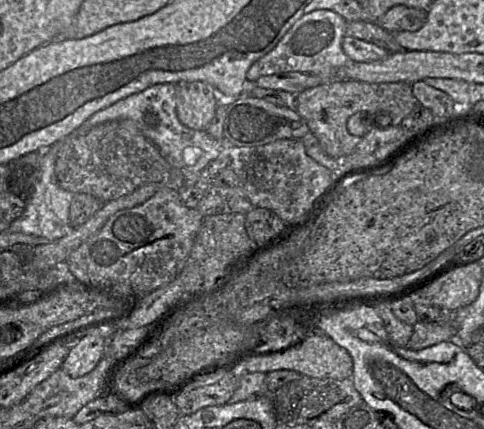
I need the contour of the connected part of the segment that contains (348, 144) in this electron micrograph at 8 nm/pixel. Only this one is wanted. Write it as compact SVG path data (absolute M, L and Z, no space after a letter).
M356 80L333 81L308 88L296 96L296 111L305 119L324 151L333 158L350 155L363 137L349 133L349 118L359 112L367 112L371 119L380 115L380 125L397 126L419 105L413 95L412 85L407 82L367 83Z

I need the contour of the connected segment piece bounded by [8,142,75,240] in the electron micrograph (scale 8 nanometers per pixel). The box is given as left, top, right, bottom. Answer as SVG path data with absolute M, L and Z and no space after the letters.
M57 142L45 150L38 151L43 151L39 178L22 215L11 223L8 231L56 240L67 236L73 230L69 223L69 208L75 193L64 190L58 185L55 175Z

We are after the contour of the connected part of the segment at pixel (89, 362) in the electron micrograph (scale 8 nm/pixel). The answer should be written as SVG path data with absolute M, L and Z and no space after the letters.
M100 328L91 329L70 349L60 369L72 378L89 373L105 355L106 341Z

